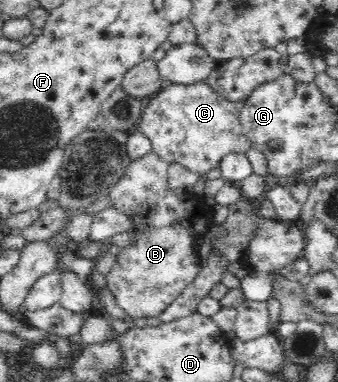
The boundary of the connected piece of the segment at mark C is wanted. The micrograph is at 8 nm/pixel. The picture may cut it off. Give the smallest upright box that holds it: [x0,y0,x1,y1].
[133,81,252,175]

